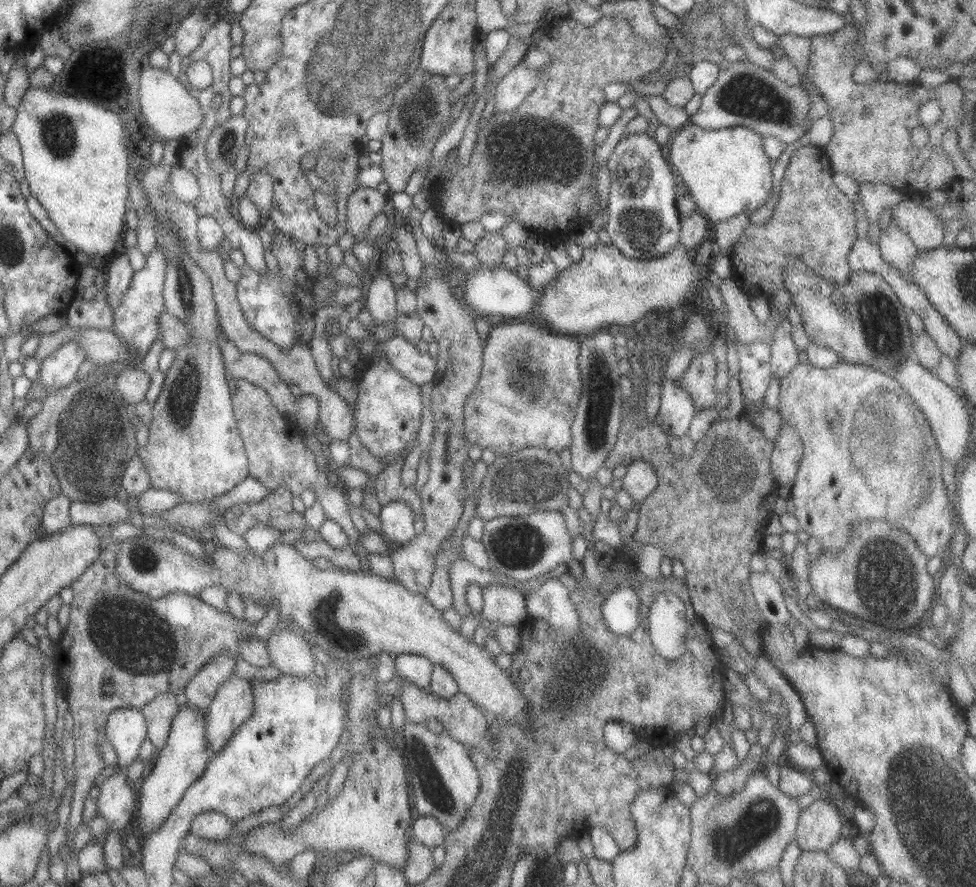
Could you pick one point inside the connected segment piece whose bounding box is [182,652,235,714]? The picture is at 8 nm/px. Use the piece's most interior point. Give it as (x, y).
(200, 688)

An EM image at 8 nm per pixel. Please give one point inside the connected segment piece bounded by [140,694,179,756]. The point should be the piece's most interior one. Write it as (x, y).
(158, 712)

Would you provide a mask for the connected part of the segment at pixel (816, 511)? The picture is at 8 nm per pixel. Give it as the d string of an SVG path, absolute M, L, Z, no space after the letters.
M840 361L829 368L816 369L808 362L805 364L798 363L791 371L789 371L780 381L778 386L778 405L775 408L782 422L788 424L801 441L801 459L796 469L796 476L792 483L789 497L793 503L793 515L799 524L799 529L807 533L809 537L815 538L819 542L821 551L827 553L835 553L841 551L847 541L849 541L849 529L857 522L865 524L866 520L884 520L887 525L892 525L895 529L903 530L908 533L913 542L917 544L917 548L925 554L925 557L934 557L941 554L949 546L949 540L954 533L954 523L952 518L953 512L947 504L947 491L941 480L941 458L937 454L936 444L933 444L933 437L922 417L922 414L916 409L909 395L899 387L897 382L892 379L891 374L885 374L883 371L878 371L875 367L867 365L851 364Z

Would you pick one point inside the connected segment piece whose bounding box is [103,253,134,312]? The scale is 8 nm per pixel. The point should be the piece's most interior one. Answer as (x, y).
(119, 273)

